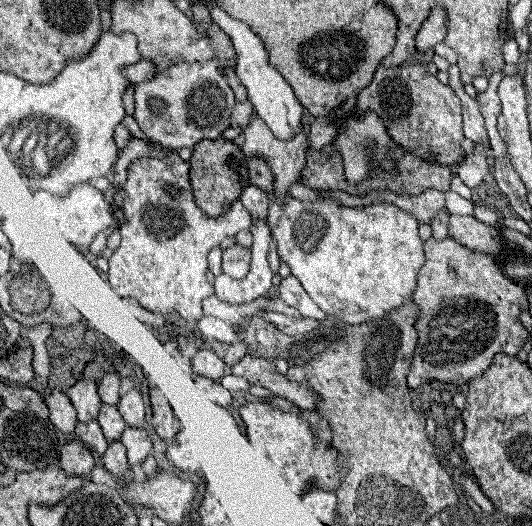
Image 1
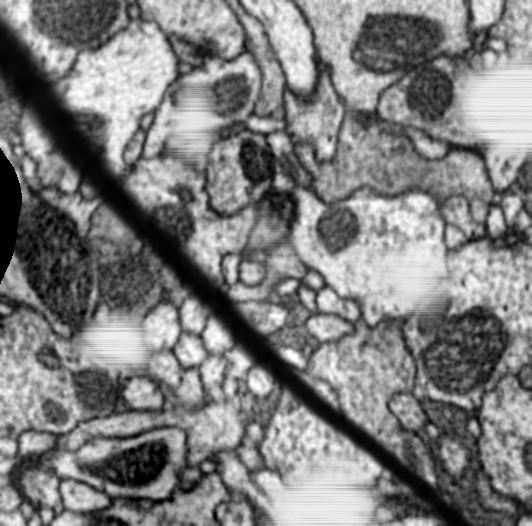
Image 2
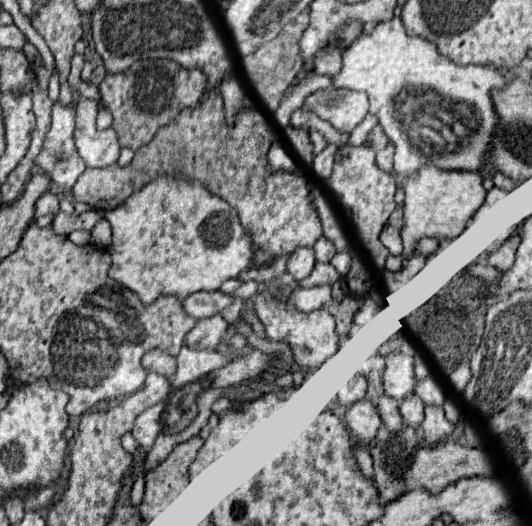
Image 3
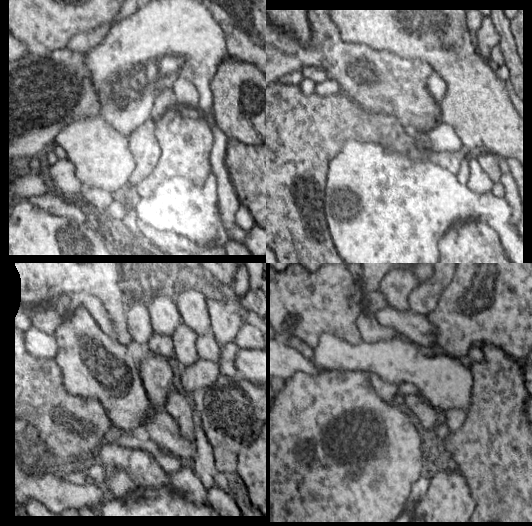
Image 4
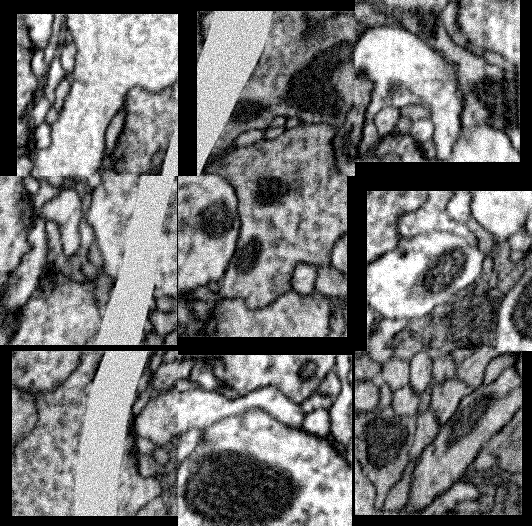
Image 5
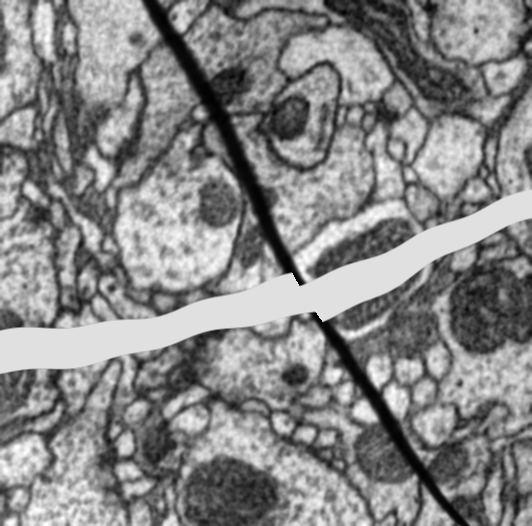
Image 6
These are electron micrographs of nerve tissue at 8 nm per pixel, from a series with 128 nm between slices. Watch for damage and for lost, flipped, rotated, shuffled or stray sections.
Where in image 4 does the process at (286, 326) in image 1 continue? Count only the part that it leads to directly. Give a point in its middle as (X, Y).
(407, 323)

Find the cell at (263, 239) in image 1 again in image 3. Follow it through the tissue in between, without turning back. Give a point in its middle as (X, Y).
(249, 289)

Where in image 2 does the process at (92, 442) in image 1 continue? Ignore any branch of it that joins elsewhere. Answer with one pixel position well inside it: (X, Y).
(161, 369)

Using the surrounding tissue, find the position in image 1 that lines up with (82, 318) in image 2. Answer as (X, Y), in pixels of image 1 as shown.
(18, 371)

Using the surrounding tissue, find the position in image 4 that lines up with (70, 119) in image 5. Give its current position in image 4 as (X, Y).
(483, 77)

